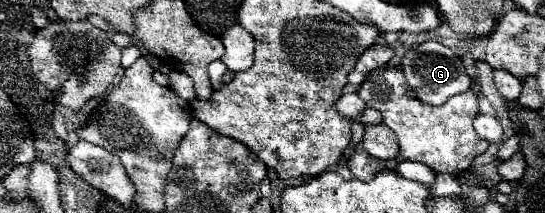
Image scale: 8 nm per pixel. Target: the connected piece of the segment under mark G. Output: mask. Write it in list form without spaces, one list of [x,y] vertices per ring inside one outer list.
[[[432,40],[420,44],[418,48],[408,50],[402,58],[402,70],[404,70],[406,82],[414,90],[416,98],[426,104],[432,104],[432,106],[440,106],[450,96],[462,94],[462,92],[470,90],[470,86],[472,86],[472,78],[468,76],[462,60],[450,48],[446,48],[438,42],[432,42]]]

